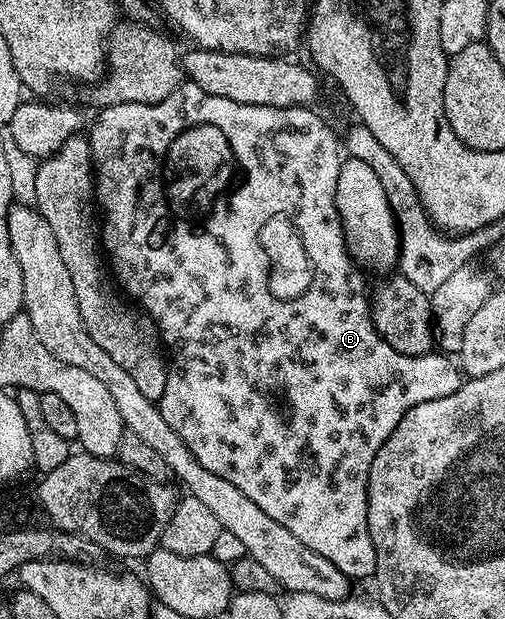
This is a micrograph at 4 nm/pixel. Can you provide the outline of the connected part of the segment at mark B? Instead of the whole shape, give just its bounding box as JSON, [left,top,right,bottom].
[89,82,461,581]

